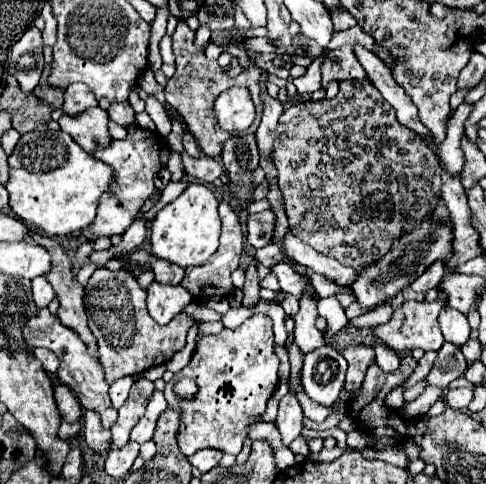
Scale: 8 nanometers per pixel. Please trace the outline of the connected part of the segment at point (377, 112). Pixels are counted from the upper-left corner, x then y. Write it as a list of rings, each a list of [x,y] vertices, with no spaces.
[[[353,79],[341,81],[339,93],[333,99],[291,103],[283,111],[283,115],[279,117],[277,139],[275,139],[275,149],[273,149],[273,163],[275,163],[277,173],[279,173],[279,187],[283,191],[285,209],[287,209],[287,217],[291,223],[291,233],[295,237],[299,237],[301,241],[305,241],[307,245],[311,245],[313,249],[317,249],[319,253],[333,257],[341,265],[349,265],[355,269],[363,269],[363,267],[369,267],[371,263],[377,263],[381,259],[381,255],[391,251],[393,243],[397,243],[405,233],[417,229],[421,225],[421,221],[429,213],[435,211],[437,201],[441,199],[441,163],[439,163],[437,155],[425,145],[425,141],[421,141],[421,137],[417,133],[403,127],[395,119],[395,109],[379,95],[379,91],[375,91],[375,85],[369,79],[365,79],[365,81],[353,81]]]

